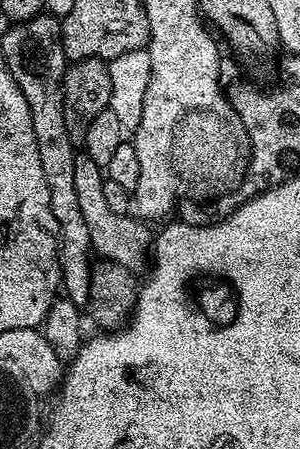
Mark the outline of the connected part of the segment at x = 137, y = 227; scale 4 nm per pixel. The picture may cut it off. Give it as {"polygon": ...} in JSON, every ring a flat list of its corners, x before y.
{"polygon":[[83,151,78,152,75,159,75,195,79,198,79,211,83,211,83,220,87,223,87,231,91,235,92,252,98,258,114,261,128,269,140,271,145,265,145,256,148,253,150,256,151,246,155,241,154,234,152,232,149,234,150,226,144,220,133,215,127,217,115,215,115,211,111,211,111,207,107,207,107,199,103,199,103,191,101,190,106,179,102,166,97,165,95,159,91,159]]}

